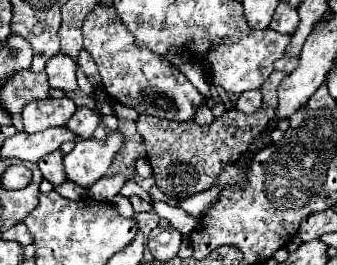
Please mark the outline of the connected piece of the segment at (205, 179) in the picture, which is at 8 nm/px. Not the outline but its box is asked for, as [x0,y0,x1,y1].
[135,70,287,200]

